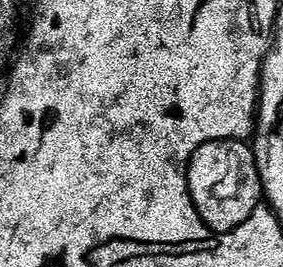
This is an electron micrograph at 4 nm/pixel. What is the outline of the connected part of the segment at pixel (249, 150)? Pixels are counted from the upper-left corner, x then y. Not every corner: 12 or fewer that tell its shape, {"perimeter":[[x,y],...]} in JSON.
{"perimeter":[[214,139],[197,148],[187,184],[216,235],[263,199],[254,148]]}

